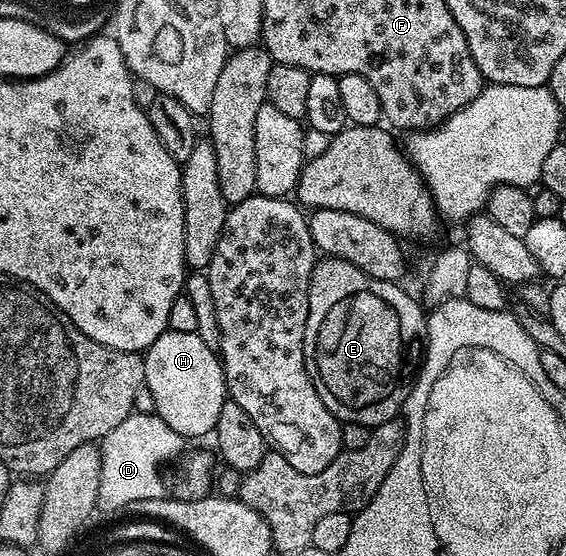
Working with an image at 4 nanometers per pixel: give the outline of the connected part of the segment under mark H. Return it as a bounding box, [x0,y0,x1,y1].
[143,329,229,440]

